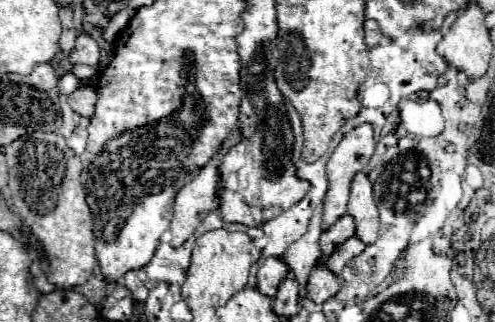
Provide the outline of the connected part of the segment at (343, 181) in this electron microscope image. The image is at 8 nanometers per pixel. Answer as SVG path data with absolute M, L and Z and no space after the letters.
M362 123L356 129L352 129L350 133L344 135L344 139L338 143L338 147L334 149L334 153L328 159L326 165L326 173L328 173L328 181L330 181L330 189L324 197L324 229L328 229L338 217L342 217L346 213L346 205L350 199L350 183L354 179L354 175L358 171L364 171L372 153L376 147L376 139L374 139L374 129L370 123Z

